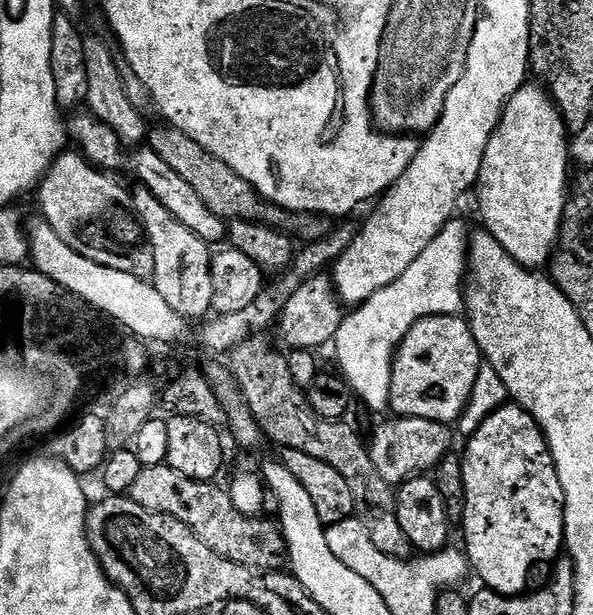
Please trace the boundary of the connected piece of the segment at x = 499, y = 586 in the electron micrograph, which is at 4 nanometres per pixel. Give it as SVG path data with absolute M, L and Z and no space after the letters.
M509 402L503 408L494 410L494 414L490 414L490 418L486 418L486 422L482 422L482 426L478 426L475 434L467 437L466 444L468 449L462 452L462 463L464 465L464 481L466 482L466 494L464 495L464 519L462 527L464 527L464 544L463 551L468 557L468 563L471 571L480 575L480 580L485 589L498 593L500 596L523 596L529 591L528 583L532 580L536 568L540 568L543 564L551 565L553 562L561 559L562 553L565 551L564 546L564 491L562 490L562 482L558 482L558 470L554 466L554 458L548 449L548 443L544 437L544 431L538 426L538 422L534 417L521 408L515 402Z

